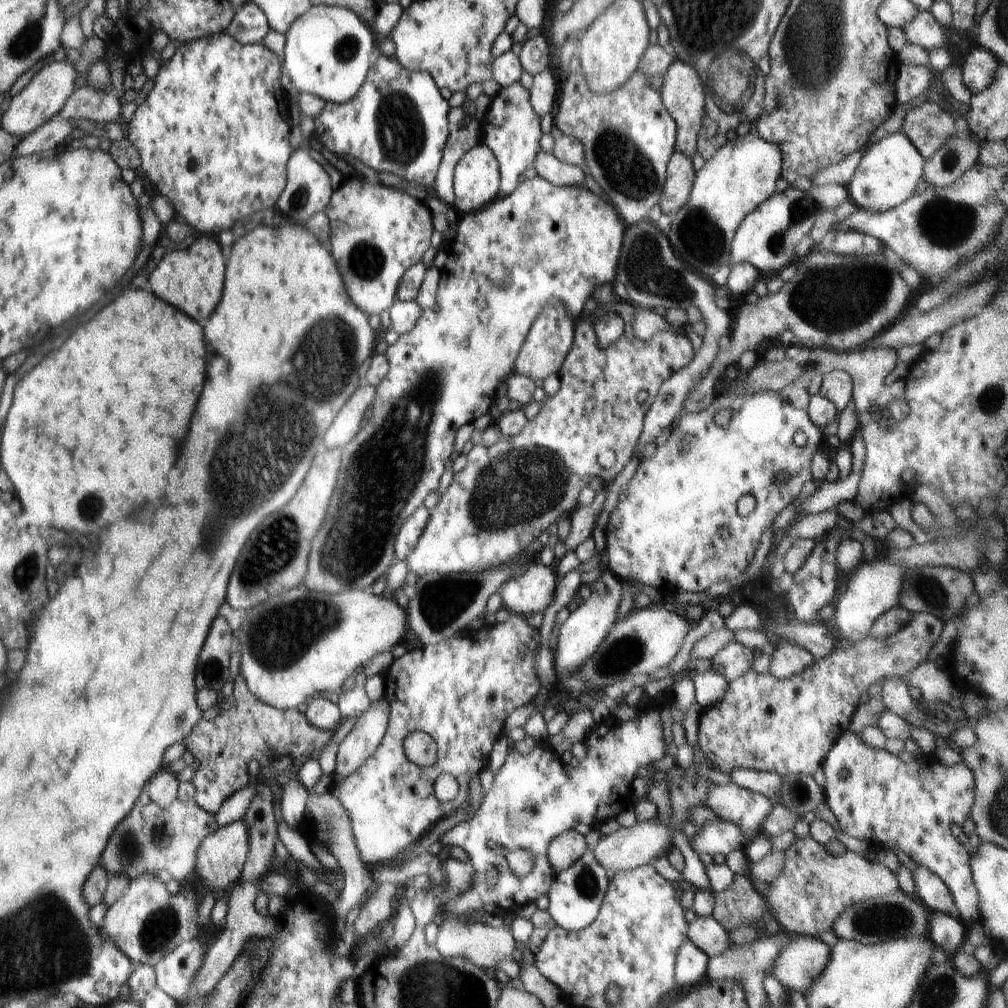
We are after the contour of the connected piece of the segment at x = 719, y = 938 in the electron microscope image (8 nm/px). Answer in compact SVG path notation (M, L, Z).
M697 917L687 929L688 939L710 959L731 946L729 932L714 917Z

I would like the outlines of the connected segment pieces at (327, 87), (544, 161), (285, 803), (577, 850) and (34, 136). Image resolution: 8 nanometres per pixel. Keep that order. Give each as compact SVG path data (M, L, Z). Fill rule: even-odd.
M312 5L292 22L286 34L282 64L292 85L298 92L319 96L326 102L342 104L352 100L370 70L370 55L375 45L372 34L372 29L349 8L338 5Z
M540 150L534 160L537 175L554 186L583 186L586 176L582 168L562 162L553 152Z
M292 774L286 785L282 786L282 800L280 800L283 820L293 829L298 829L306 812L308 802L307 790L304 790L302 782Z
M572 829L556 836L549 844L546 858L556 873L570 868L588 849L584 835Z
M64 118L48 120L46 124L40 125L38 130L21 139L16 146L15 155L28 156L38 152L55 150L59 144L66 142L72 135L72 122Z

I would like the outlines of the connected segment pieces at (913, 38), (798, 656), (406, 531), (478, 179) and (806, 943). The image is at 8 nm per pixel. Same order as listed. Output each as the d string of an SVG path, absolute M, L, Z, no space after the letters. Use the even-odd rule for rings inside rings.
M922 11L914 16L914 20L903 28L907 42L921 46L924 50L948 49L949 39L930 11Z
M784 641L783 645L776 644L771 656L770 675L778 679L788 680L788 678L804 672L804 668L814 664L812 654L791 641Z
M422 505L416 508L402 523L395 540L395 562L408 558L408 553L412 552L416 543L420 540L420 536L422 536L422 532L424 532L429 518L430 514L428 514L428 510Z
M485 144L463 154L453 174L453 207L461 215L484 208L500 195L500 170L492 150Z
M793 935L774 960L772 976L787 989L807 995L814 980L824 972L830 949L818 937Z

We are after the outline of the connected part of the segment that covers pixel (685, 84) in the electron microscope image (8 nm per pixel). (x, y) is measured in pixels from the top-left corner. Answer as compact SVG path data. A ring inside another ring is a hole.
M677 58L668 67L662 90L659 93L666 110L670 113L678 128L675 152L682 152L686 156L693 157L697 152L697 138L702 128L705 111L705 92L702 89L700 76L698 76L695 68L684 64Z

